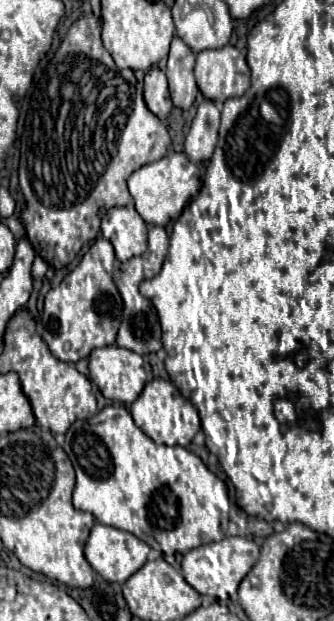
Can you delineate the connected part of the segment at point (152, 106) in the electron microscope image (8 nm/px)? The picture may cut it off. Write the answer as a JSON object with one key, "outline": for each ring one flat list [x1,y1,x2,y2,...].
{"outline":[[152,67,146,73,146,79,144,79,144,99,146,99,148,109,156,117,160,117,162,121,168,117,168,113,172,109,172,99,170,99,170,93,168,93,166,75,158,67]]}

